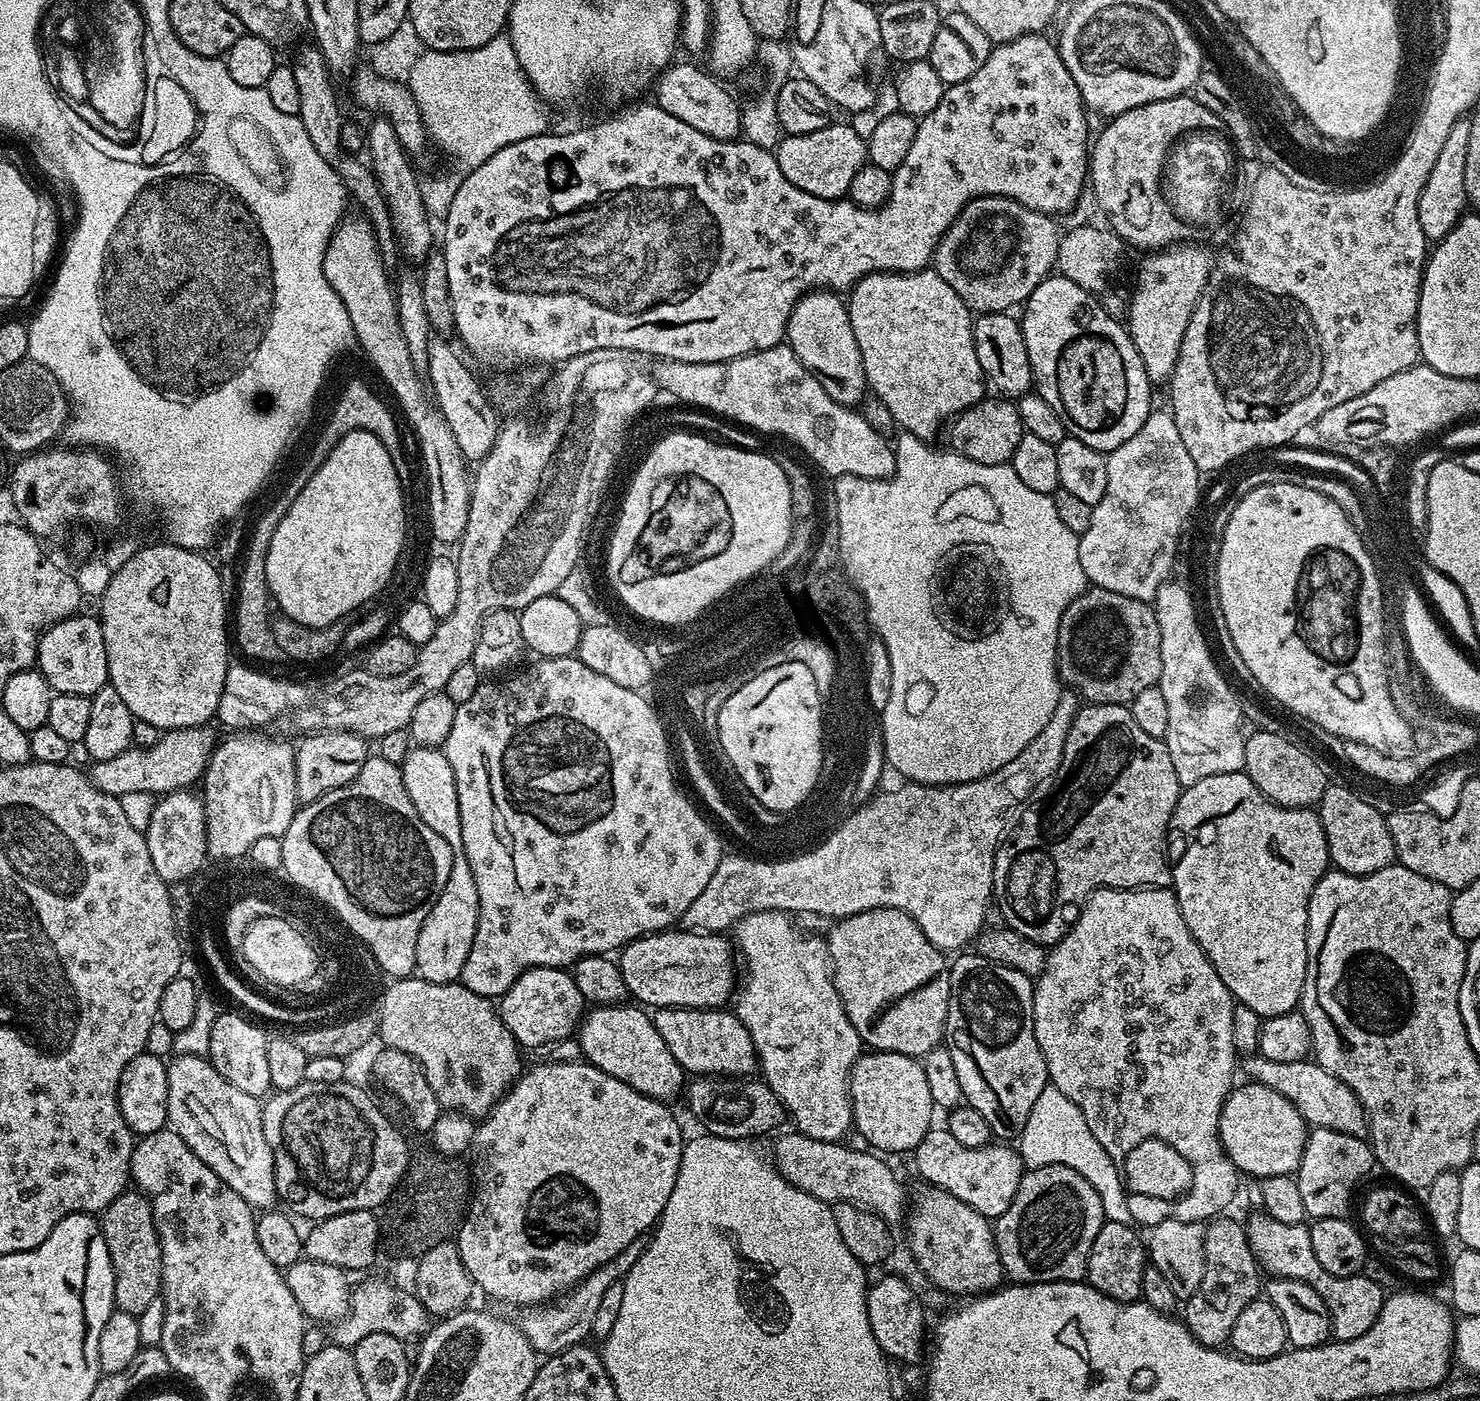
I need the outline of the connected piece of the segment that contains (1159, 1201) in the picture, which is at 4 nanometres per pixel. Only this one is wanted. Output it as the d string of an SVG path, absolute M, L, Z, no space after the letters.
M1171 887L1166 888L1099 888L1097 892L1088 895L1088 901L1081 908L1078 918L1074 922L1074 926L1070 931L1060 939L1057 944L1051 945L1048 952L1048 961L1044 967L1041 976L1035 977L1034 987L1032 989L1032 1017L1034 1018L1034 1034L1038 1046L1044 1055L1044 1061L1048 1067L1048 1078L1051 1087L1062 1090L1062 1094L1066 1094L1066 1098L1070 1098L1070 1102L1074 1102L1078 1106L1078 1110L1084 1112L1086 1118L1086 1126L1090 1126L1090 1134L1094 1134L1094 1138L1098 1138L1098 1142L1102 1142L1102 1146L1106 1150L1106 1154L1110 1154L1110 1158L1114 1162L1116 1169L1120 1171L1120 1180L1124 1183L1124 1193L1128 1196L1128 1205L1130 1206L1130 1214L1133 1221L1137 1225L1145 1224L1151 1226L1162 1222L1163 1220L1191 1220L1193 1222L1207 1222L1223 1213L1224 1208L1236 1196L1236 1179L1238 1173L1236 1168L1230 1162L1228 1155L1224 1153L1224 1147L1220 1141L1220 1115L1222 1114L1222 1106L1226 1102L1228 1093L1234 1087L1236 1072L1238 1076L1238 1053L1234 1046L1234 1010L1237 1001L1232 998L1232 991L1226 986L1226 982L1222 982L1222 978L1218 978L1218 970L1214 970L1214 966L1210 962L1210 958L1202 950L1202 946L1198 946L1198 942L1194 938L1194 934L1190 934L1190 926L1186 926L1186 918L1182 918L1182 910L1178 906L1178 898L1175 891Z

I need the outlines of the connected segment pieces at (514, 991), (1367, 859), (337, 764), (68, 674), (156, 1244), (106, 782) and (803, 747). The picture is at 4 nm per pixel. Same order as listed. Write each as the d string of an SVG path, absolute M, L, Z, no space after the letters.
M531 968L526 970L499 997L498 1011L506 1030L514 1034L521 1049L542 1046L542 1042L567 1040L577 1031L586 1012L586 1001L574 982L571 971L563 968Z
M1336 782L1329 783L1318 805L1322 830L1328 843L1331 867L1351 876L1374 874L1396 860L1394 838L1388 829L1385 813L1379 812L1368 800Z
M317 730L303 737L301 744L295 745L296 761L296 799L301 805L322 798L330 790L338 790L338 786L346 786L362 770L364 761L370 755L369 741L357 732L330 732Z
M77 614L65 620L59 620L57 624L51 624L45 632L40 633L40 644L36 647L35 667L40 668L45 682L52 687L53 693L93 696L98 690L109 687L106 641L103 638L102 626L95 615L84 615Z
M126 1190L99 1217L100 1229L106 1238L106 1250L110 1250L110 1262L114 1270L115 1311L134 1314L136 1317L161 1295L162 1250L152 1217L152 1203L139 1190Z
M211 727L178 729L165 731L156 744L149 748L131 747L128 751L118 754L118 758L97 760L91 765L90 779L92 785L111 796L134 794L134 790L167 794L188 790L192 783L203 777L212 750L218 743L218 736L211 732Z
M785 662L782 666L755 673L743 688L730 694L718 714L720 748L728 748L728 757L736 763L738 771L744 772L744 781L752 787L755 796L760 796L763 804L786 808L797 805L815 779L817 764L820 764L820 730L824 722L814 674L801 662Z

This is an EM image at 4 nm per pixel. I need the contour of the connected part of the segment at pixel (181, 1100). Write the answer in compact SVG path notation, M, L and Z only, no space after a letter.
M173 1055L167 1065L168 1124L172 1131L180 1135L182 1142L186 1142L186 1146L190 1146L190 1150L194 1150L194 1154L198 1154L198 1158L202 1158L202 1162L206 1162L206 1166L210 1166L210 1170L218 1174L218 1178L222 1178L227 1188L238 1193L253 1209L271 1209L278 1197L274 1158L264 1137L264 1109L261 1101L238 1090L238 1086L230 1086L230 1082L226 1082L226 1078L222 1078L222 1074L214 1070L212 1061L203 1056Z

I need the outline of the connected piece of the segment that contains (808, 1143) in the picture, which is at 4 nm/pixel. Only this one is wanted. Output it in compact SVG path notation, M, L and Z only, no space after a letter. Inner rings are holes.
M789 1130L785 1136L775 1137L771 1159L776 1169L794 1186L814 1198L832 1206L837 1202L856 1204L878 1214L889 1225L903 1221L906 1216L906 1196L898 1177L892 1173L883 1155L872 1150L847 1148L844 1142L826 1142ZM864 1151L864 1152L863 1152ZM776 1159L776 1160L775 1160Z

